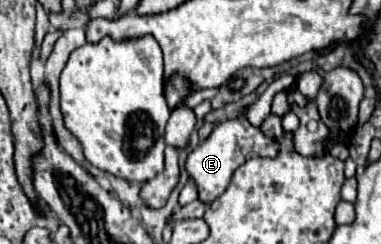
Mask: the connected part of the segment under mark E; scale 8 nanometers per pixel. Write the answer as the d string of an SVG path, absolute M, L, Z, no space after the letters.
M237 116L233 120L219 122L213 128L213 132L209 134L209 138L205 142L201 142L189 154L185 168L199 188L199 200L213 202L217 196L221 196L227 190L231 176L233 176L235 168L239 168L239 164L243 164L249 158L257 158L257 156L273 158L273 156L277 156L277 152L279 152L279 144L273 138L265 136L261 132L261 128L253 126L245 116Z

